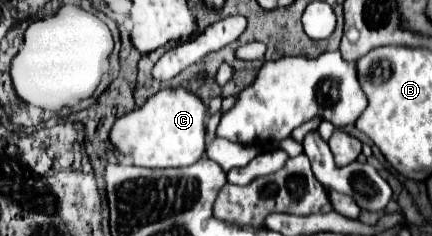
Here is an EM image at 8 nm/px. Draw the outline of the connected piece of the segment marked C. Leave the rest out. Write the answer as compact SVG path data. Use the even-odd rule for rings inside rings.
M181 87L159 89L141 107L115 121L109 141L117 153L129 155L137 167L187 167L197 163L205 151L205 117L207 103L203 103L195 93Z

